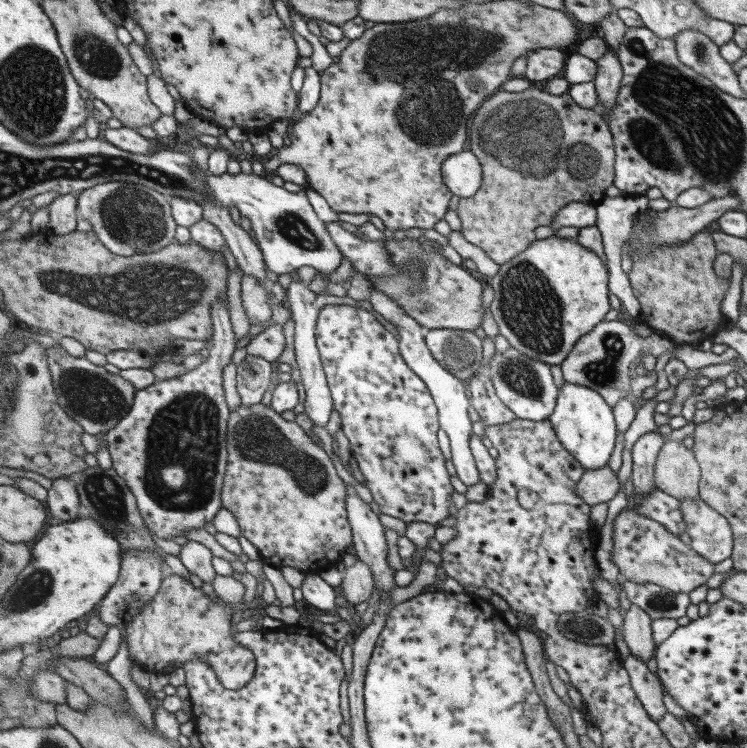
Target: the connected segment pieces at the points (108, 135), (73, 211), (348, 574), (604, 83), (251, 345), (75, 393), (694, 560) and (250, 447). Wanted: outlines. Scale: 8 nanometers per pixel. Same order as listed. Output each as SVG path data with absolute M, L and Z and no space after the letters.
M122 125L119 128L107 128L103 130L105 140L118 146L121 150L133 154L151 154L162 148L162 145L154 139L141 136L135 129Z
M59 195L48 206L49 223L48 228L55 230L56 234L69 234L77 231L78 202L77 195Z
M358 558L355 564L344 570L342 582L345 590L344 606L359 606L367 602L373 596L373 586L375 587L375 578L370 569Z
M613 50L607 51L603 57L596 60L599 66L599 73L596 75L596 91L600 104L605 106L607 111L613 111L615 97L618 94L619 82L622 81L622 70Z
M273 324L265 330L262 328L262 331L247 344L246 350L247 354L261 356L275 364L277 358L281 358L281 354L285 352L285 344L287 344L287 338L285 338L283 326Z
M60 345L48 349L48 358L59 404L71 418L82 424L88 434L107 433L129 414L138 392L135 384L131 384L123 376L107 372L103 366L89 362L85 356L71 356Z
M629 507L621 509L614 519L611 559L627 582L657 584L663 591L690 593L713 574L713 564L706 562L681 536L667 531L659 522Z
M241 404L237 410L233 410L230 416L228 426L228 470L224 479L224 488L222 491L222 504L225 509L229 509L239 521L242 534L249 539L259 550L259 557L263 563L271 565L277 569L283 570L285 567L292 567L303 572L322 573L329 571L329 568L336 568L339 562L343 560L343 554L347 548L354 544L354 532L347 515L348 506L348 486L345 480L337 474L337 468L329 454L323 450L320 442L315 443L307 432L296 421L289 422L285 420L281 413L275 410L272 405L253 404L245 406Z

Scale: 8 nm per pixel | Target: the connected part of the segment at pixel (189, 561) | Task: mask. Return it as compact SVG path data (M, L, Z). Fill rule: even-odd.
M189 540L184 546L182 546L179 557L186 569L191 574L197 575L202 580L202 582L213 582L213 580L215 580L215 576L218 575L213 565L213 560L215 558L214 554L211 552L210 548L205 546L205 544Z

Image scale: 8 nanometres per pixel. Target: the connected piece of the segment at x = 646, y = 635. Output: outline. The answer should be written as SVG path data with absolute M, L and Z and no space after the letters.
M631 604L628 610L623 611L623 623L621 623L621 640L629 648L631 655L641 658L646 662L651 658L651 652L655 647L651 637L650 622L652 619L647 616L639 606Z

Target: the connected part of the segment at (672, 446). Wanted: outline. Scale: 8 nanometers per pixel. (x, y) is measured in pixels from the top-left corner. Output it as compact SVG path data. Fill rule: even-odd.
M665 441L654 463L654 486L677 500L699 498L700 469L693 452L682 442Z

